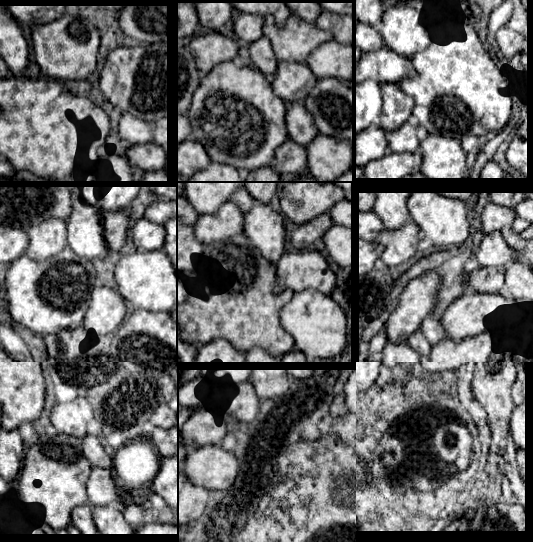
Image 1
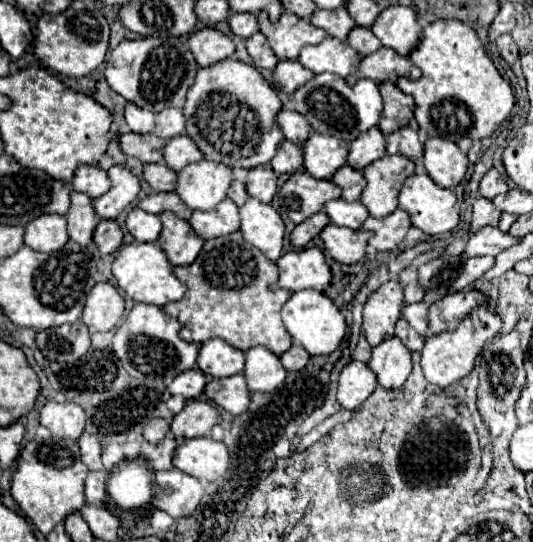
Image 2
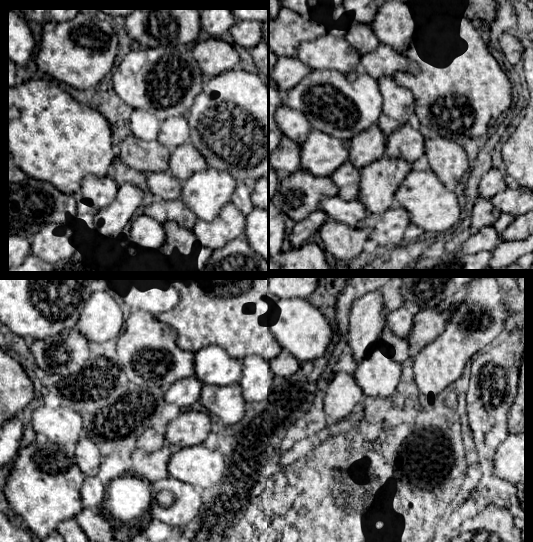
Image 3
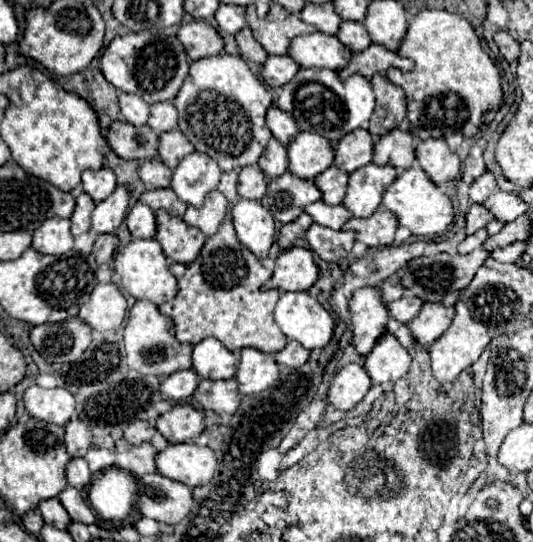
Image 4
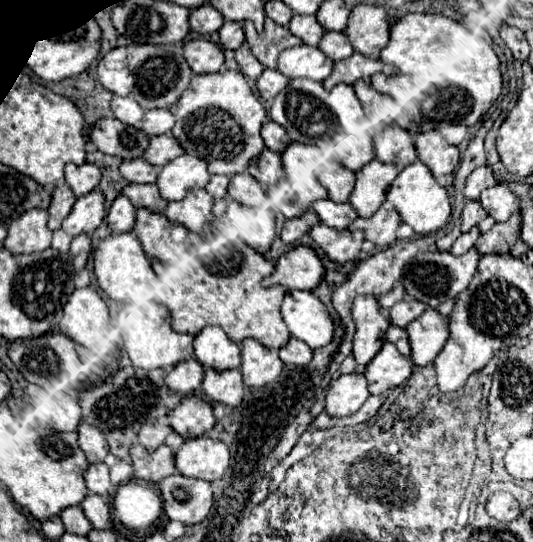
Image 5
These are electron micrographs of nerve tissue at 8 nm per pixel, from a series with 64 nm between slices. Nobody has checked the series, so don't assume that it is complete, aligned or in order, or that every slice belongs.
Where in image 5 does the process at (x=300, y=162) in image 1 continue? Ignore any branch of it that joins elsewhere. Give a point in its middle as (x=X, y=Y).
(x=267, y=169)

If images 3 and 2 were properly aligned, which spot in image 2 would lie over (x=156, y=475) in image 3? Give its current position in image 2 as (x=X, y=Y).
(x=156, y=467)

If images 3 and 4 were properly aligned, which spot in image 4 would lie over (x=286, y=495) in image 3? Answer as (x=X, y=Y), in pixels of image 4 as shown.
(x=297, y=486)

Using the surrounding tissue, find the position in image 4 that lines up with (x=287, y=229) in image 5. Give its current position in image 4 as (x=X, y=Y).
(x=278, y=233)

